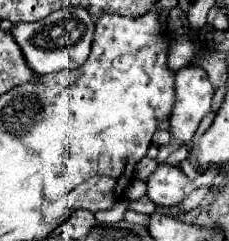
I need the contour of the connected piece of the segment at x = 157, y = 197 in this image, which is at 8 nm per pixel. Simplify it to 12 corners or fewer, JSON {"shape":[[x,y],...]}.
{"shape":[[161,164],[147,180],[147,196],[177,206],[211,174],[191,180],[181,168]]}

